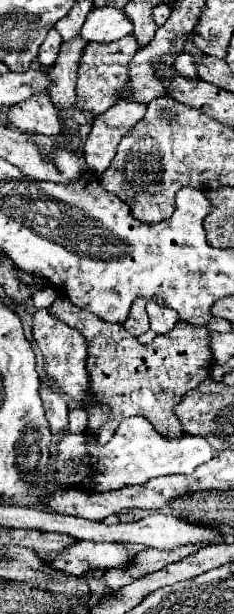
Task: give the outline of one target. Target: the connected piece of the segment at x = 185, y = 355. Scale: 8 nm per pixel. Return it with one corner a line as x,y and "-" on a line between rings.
64,295
52,303
50,313
86,337
86,369
90,375
92,395
96,403
102,403
110,409
110,421
98,433
100,443
106,443
120,421
132,415
146,417
166,439
178,439
184,435
172,409
182,401
186,391
198,387
198,383
202,383
210,373
212,351
210,331
206,327
190,327
190,323
178,321
172,331
166,335
156,335
152,343
142,345
124,329
124,325
106,323
96,315
74,307

